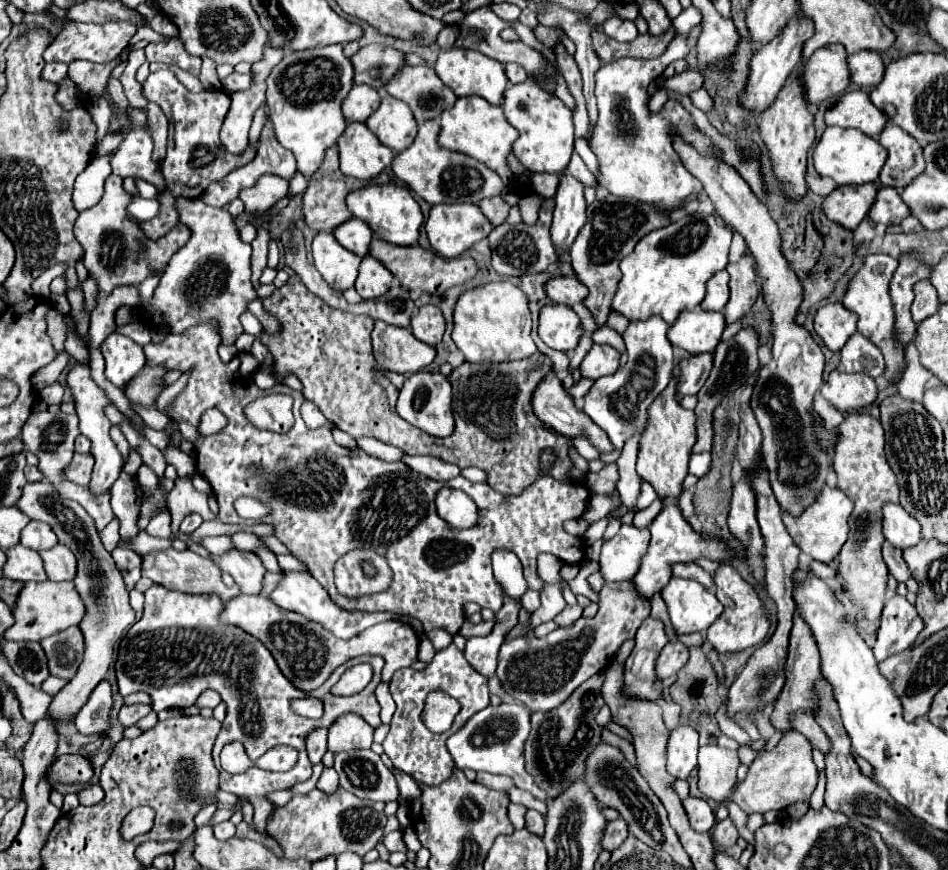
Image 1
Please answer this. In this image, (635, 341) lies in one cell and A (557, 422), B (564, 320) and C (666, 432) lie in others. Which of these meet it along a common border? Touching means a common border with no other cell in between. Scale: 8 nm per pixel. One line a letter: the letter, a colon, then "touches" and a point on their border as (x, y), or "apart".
A: touches (599, 426)
B: apart
C: touches (654, 400)

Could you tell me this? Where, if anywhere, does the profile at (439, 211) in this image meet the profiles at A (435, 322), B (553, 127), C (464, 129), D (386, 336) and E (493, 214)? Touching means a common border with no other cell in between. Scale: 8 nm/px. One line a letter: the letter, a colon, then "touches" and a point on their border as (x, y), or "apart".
A: apart
B: apart
C: apart
D: apart
E: touches (485, 216)

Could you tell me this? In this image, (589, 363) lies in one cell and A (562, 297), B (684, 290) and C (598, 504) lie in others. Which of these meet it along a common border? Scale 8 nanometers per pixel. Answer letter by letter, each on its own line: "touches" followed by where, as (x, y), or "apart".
A: apart
B: apart
C: apart

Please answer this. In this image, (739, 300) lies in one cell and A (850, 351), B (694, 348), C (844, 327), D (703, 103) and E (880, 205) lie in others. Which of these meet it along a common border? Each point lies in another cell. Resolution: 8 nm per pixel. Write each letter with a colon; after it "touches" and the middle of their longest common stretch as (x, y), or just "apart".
A: apart
B: touches (724, 317)
C: apart
D: apart
E: apart

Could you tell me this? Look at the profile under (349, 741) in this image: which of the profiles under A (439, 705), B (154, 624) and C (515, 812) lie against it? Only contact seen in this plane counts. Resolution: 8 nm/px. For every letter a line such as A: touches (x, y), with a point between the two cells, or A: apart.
A: apart
B: touches (356, 715)
C: apart

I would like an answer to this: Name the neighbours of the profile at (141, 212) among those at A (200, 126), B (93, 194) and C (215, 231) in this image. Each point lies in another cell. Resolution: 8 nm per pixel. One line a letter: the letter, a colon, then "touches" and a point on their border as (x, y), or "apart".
A: touches (156, 214)
B: apart
C: apart

